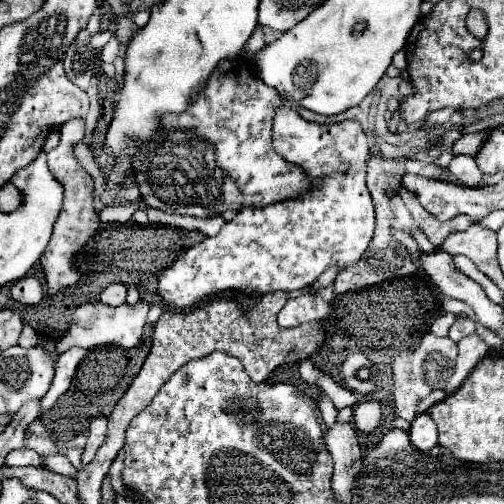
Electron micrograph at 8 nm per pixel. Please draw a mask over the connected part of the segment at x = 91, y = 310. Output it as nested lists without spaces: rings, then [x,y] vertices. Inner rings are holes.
[[[88,302],[80,308],[74,310],[74,318],[66,334],[54,342],[56,354],[64,354],[68,348],[78,346],[78,348],[96,348],[96,346],[106,346],[106,344],[116,344],[122,348],[134,348],[142,336],[144,324],[146,324],[146,314],[136,314],[136,306],[122,304],[122,306],[106,306],[100,302]],[[84,326],[84,328],[78,328]]]

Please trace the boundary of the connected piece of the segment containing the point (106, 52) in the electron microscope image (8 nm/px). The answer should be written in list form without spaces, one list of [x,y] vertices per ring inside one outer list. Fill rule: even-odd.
[[[113,37],[101,50],[101,60],[105,63],[112,63],[120,52],[120,44],[116,37]]]

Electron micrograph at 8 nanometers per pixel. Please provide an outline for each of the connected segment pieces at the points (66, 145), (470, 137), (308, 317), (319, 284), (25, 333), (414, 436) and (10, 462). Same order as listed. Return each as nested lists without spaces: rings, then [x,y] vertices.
[[[72,118],[70,122],[62,124],[58,146],[48,152],[48,170],[64,186],[64,200],[62,200],[62,210],[58,214],[58,222],[54,222],[54,232],[52,232],[50,244],[46,246],[46,250],[40,258],[40,266],[46,276],[50,294],[56,294],[60,288],[74,286],[82,278],[82,274],[76,268],[76,256],[84,250],[86,242],[102,226],[100,218],[98,218],[96,204],[94,204],[94,196],[92,196],[94,182],[92,182],[90,174],[84,172],[84,168],[74,158],[74,146],[80,142],[84,142],[84,118]]]
[[[474,132],[474,134],[464,134],[454,142],[454,154],[468,154],[476,156],[478,148],[482,146],[486,138],[486,132]]]
[[[302,294],[286,302],[286,306],[278,314],[278,324],[282,328],[294,328],[312,320],[322,320],[330,314],[330,310],[332,310],[330,302],[324,302],[318,296]]]
[[[330,266],[330,270],[324,270],[324,272],[322,272],[322,276],[314,282],[314,288],[310,290],[310,294],[316,294],[320,288],[324,288],[324,286],[332,284],[332,282],[334,282],[334,278],[336,278],[336,274],[338,274],[338,266]]]
[[[24,326],[24,330],[22,330],[22,342],[20,342],[20,346],[24,346],[24,348],[32,348],[32,346],[36,346],[38,344],[38,334],[34,332],[34,328],[32,326]]]
[[[424,412],[414,418],[410,428],[410,440],[422,452],[428,452],[438,444],[438,428],[436,422],[430,418],[430,414]]]
[[[28,448],[12,450],[12,452],[6,456],[4,464],[6,464],[6,466],[34,466],[34,468],[42,468],[40,454],[36,454],[34,450],[28,450]]]

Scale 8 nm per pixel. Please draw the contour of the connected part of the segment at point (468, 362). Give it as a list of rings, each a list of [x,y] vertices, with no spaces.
[[[470,334],[466,340],[460,340],[458,342],[458,360],[456,360],[456,366],[454,366],[454,374],[446,382],[444,392],[452,394],[454,390],[458,390],[458,386],[466,380],[470,370],[486,356],[486,352],[488,352],[488,346],[484,344],[484,340],[478,338],[478,334]]]

